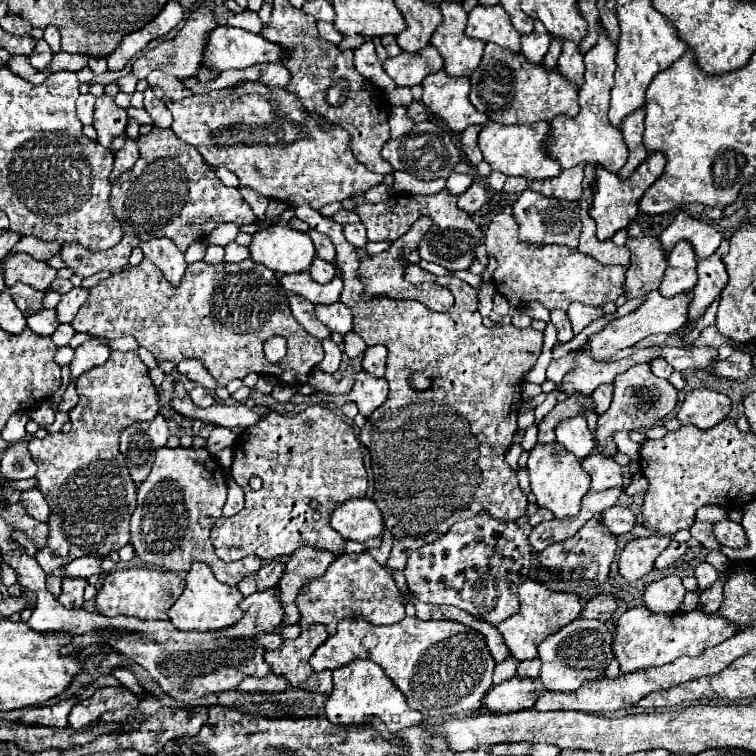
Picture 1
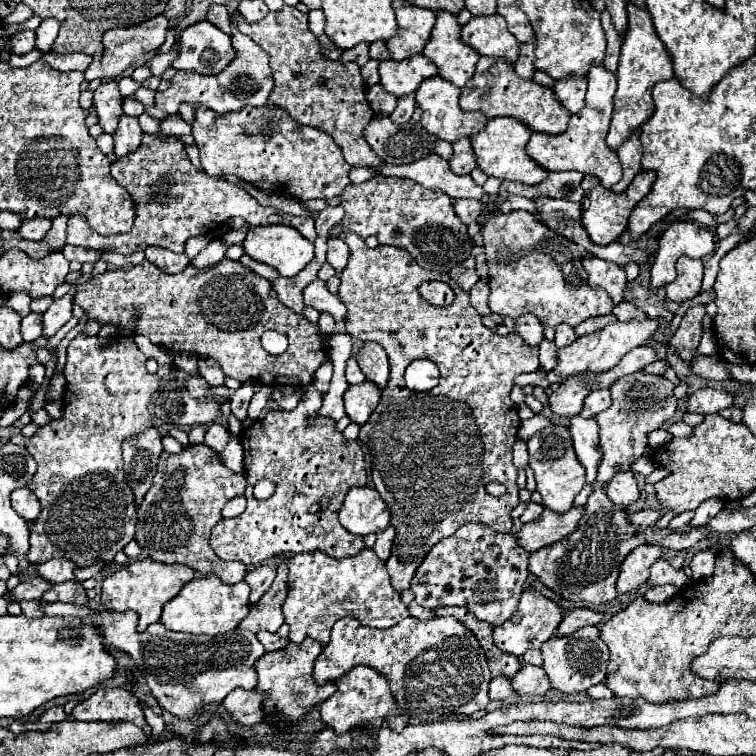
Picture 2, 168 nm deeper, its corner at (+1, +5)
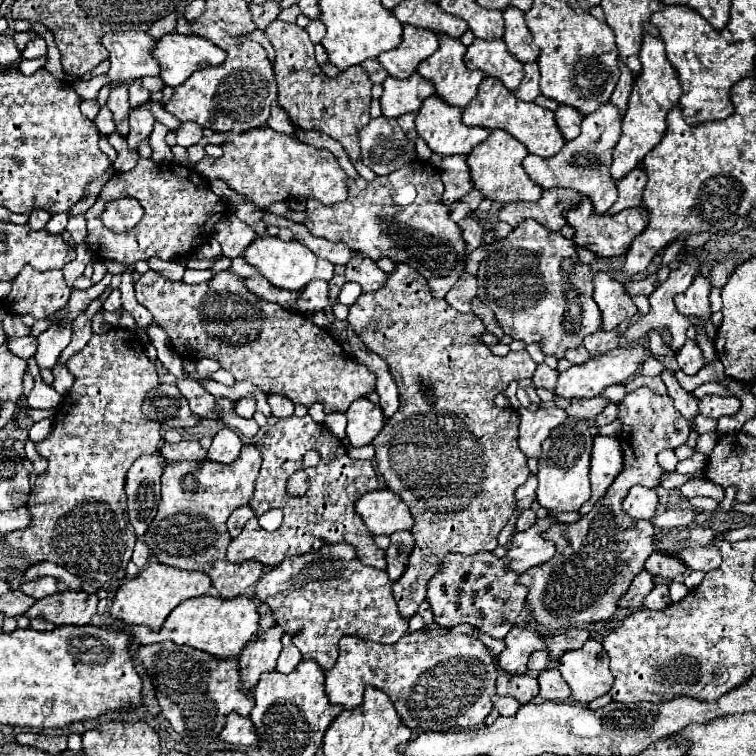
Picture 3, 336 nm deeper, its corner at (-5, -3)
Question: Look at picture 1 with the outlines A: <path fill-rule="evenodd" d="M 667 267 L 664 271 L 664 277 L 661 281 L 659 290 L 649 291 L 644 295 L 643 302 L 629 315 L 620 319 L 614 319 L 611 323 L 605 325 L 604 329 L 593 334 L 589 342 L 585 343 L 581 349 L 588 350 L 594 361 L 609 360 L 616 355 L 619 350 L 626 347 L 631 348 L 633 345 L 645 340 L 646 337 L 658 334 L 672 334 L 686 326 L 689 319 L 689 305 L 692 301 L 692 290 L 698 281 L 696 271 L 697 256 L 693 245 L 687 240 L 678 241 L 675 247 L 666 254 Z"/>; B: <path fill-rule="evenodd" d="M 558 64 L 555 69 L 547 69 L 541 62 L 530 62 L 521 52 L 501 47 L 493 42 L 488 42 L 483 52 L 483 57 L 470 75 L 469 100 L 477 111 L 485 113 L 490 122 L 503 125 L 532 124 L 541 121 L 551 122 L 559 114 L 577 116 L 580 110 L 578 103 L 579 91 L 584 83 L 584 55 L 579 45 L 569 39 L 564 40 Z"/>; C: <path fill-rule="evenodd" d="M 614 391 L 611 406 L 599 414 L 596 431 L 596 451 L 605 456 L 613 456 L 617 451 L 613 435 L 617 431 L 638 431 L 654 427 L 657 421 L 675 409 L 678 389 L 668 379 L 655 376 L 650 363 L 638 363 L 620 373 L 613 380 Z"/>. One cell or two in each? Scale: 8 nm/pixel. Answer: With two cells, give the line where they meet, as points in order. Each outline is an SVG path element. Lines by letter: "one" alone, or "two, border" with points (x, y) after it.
A: two, border (659, 290), (658, 292), (665, 297), (671, 297), (683, 291), (690, 293)
B: two, border (555, 68), (560, 70), (579, 88)
C: one

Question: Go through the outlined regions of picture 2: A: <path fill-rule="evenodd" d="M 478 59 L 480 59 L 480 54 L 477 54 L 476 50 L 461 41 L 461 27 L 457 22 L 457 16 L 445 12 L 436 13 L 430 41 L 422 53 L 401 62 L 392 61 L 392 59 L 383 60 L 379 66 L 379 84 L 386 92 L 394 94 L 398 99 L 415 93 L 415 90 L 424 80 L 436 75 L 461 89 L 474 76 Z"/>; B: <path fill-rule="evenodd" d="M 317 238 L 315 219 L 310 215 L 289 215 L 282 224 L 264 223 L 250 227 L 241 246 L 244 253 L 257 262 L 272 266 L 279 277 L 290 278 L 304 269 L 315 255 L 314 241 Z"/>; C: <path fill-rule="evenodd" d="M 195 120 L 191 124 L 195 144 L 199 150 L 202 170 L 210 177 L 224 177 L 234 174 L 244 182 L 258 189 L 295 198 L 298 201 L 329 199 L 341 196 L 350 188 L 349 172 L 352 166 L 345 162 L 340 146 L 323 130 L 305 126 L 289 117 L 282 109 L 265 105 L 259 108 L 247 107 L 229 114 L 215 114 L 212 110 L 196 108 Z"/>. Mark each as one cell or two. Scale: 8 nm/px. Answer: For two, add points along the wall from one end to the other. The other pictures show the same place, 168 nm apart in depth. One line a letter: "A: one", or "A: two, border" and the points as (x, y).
A: two, border (421, 55), (424, 55), (435, 66), (437, 74)
B: two, border (287, 221), (289, 225), (292, 225), (312, 243)
C: one

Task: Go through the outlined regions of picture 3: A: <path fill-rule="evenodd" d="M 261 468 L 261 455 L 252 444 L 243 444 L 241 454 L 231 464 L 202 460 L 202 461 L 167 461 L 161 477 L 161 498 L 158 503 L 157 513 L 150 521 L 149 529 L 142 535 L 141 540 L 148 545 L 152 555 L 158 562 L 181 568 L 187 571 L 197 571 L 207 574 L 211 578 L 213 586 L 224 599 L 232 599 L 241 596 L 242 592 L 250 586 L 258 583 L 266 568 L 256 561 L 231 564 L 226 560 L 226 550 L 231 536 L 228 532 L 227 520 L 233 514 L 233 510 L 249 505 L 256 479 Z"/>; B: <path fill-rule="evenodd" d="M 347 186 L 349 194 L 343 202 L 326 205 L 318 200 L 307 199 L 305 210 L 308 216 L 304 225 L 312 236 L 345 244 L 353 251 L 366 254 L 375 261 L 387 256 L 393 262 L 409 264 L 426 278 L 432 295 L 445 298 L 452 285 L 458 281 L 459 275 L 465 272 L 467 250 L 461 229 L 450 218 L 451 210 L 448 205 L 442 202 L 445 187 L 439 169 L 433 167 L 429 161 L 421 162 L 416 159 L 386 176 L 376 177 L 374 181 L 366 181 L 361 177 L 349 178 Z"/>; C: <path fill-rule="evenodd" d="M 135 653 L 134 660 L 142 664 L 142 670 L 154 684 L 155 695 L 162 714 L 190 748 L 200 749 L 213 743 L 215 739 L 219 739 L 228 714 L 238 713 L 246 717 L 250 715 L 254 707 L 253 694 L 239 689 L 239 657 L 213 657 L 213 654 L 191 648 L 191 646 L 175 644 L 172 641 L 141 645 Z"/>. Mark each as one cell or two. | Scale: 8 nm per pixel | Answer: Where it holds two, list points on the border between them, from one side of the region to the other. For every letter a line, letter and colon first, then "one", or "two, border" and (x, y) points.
A: one
B: one
C: one

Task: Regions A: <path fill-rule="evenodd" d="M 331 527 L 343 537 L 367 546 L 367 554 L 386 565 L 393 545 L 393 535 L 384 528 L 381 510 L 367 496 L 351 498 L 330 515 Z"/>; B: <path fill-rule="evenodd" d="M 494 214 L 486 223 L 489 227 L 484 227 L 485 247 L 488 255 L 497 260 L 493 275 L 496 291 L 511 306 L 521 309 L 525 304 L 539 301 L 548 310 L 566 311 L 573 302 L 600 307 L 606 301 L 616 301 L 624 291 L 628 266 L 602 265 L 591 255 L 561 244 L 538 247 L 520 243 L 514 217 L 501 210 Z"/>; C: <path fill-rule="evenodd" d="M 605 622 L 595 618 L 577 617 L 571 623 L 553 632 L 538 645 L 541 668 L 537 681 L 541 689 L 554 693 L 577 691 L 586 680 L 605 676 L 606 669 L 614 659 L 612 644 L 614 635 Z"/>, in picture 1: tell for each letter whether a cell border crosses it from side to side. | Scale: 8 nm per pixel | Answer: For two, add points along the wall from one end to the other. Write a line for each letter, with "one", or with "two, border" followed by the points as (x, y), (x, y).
A: two, border (384, 528), (381, 542), (375, 547), (367, 549)
B: one
C: one

